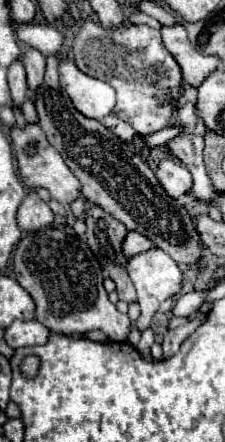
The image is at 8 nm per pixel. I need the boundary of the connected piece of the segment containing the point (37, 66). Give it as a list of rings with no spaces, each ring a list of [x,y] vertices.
[[[29,49],[23,57],[23,65],[27,69],[27,87],[31,91],[37,91],[39,85],[43,83],[43,73],[45,73],[45,57],[37,53],[37,49]]]

